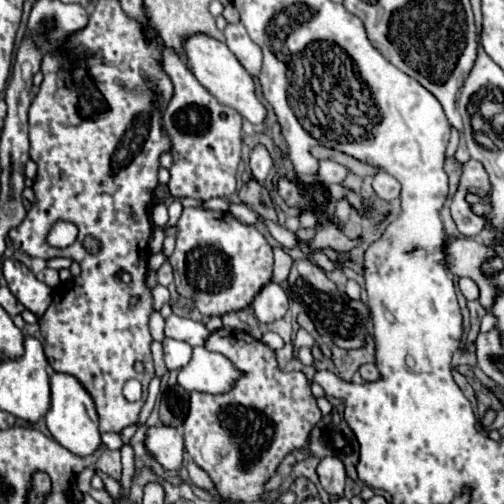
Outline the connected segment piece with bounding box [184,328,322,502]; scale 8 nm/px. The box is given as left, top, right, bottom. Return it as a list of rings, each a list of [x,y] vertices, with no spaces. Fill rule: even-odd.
[[[216,330],[208,336],[206,348],[232,360],[242,376],[220,396],[190,392],[190,412],[184,420],[186,450],[208,472],[222,498],[254,502],[262,496],[262,484],[276,472],[284,456],[306,446],[308,434],[320,422],[322,412],[314,394],[296,390],[292,374],[278,368],[274,350],[246,332]]]

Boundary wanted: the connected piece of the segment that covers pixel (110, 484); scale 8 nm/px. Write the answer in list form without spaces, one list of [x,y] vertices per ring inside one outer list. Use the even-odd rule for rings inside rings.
[[[96,471],[96,473],[101,477],[107,491],[109,491],[112,498],[118,497],[121,489],[120,483],[101,471]]]

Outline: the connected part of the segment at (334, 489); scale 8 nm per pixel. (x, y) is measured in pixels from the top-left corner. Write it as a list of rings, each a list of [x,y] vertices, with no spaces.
[[[336,456],[322,458],[318,464],[318,476],[320,476],[320,484],[326,488],[328,494],[342,496],[344,482],[346,482],[346,470],[340,458]]]

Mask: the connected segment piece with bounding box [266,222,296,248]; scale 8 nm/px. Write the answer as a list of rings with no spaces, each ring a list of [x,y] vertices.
[[[266,222],[266,226],[268,226],[270,234],[274,236],[274,240],[276,240],[280,246],[284,246],[284,248],[296,248],[294,232],[290,232],[290,230],[286,230],[284,226],[274,224],[274,222]]]

